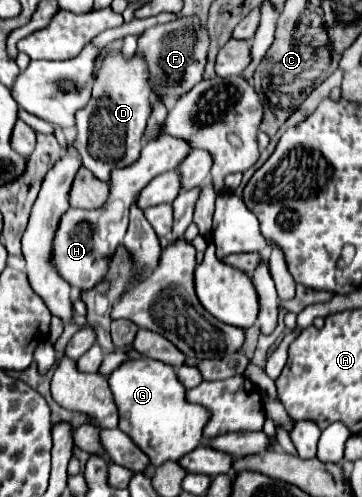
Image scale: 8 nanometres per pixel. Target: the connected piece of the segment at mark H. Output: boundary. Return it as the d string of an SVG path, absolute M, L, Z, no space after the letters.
M159 136L157 140L147 140L143 144L141 156L137 162L115 168L109 180L109 200L99 210L67 210L61 218L55 242L53 242L53 264L61 272L61 276L75 286L77 290L93 288L103 274L107 272L107 264L117 244L121 244L127 232L127 216L129 208L139 196L139 192L159 174L175 170L181 160L187 156L189 144L185 140L177 140L173 136Z

